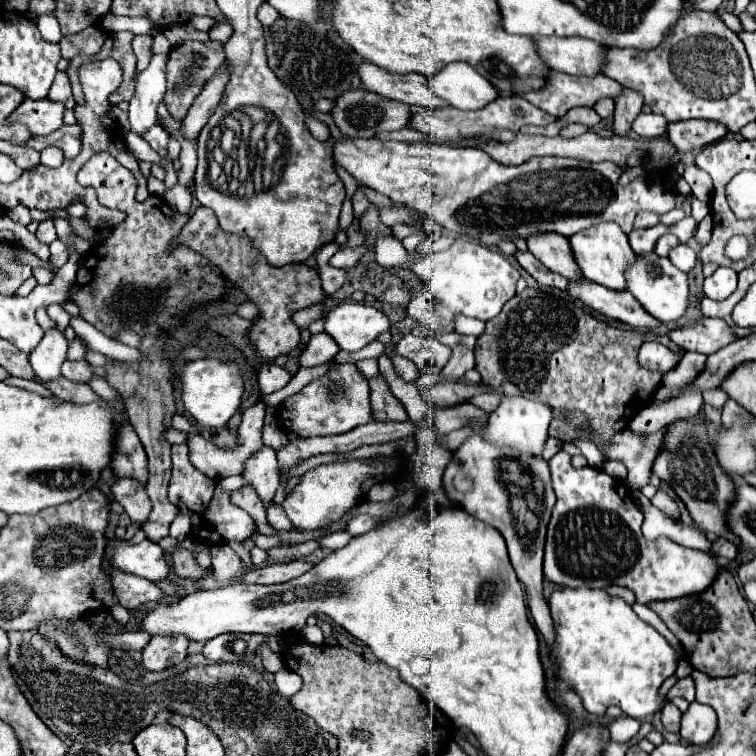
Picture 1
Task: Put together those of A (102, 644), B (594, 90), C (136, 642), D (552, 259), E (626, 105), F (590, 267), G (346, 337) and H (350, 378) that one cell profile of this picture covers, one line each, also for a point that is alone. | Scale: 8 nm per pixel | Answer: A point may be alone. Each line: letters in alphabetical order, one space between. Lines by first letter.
A C
B
D
E
F
G
H

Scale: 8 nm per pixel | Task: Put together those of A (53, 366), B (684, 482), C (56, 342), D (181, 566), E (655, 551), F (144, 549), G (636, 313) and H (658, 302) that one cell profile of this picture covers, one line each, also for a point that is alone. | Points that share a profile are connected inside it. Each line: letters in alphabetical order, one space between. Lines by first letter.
A C
B
D
E
F
G
H

